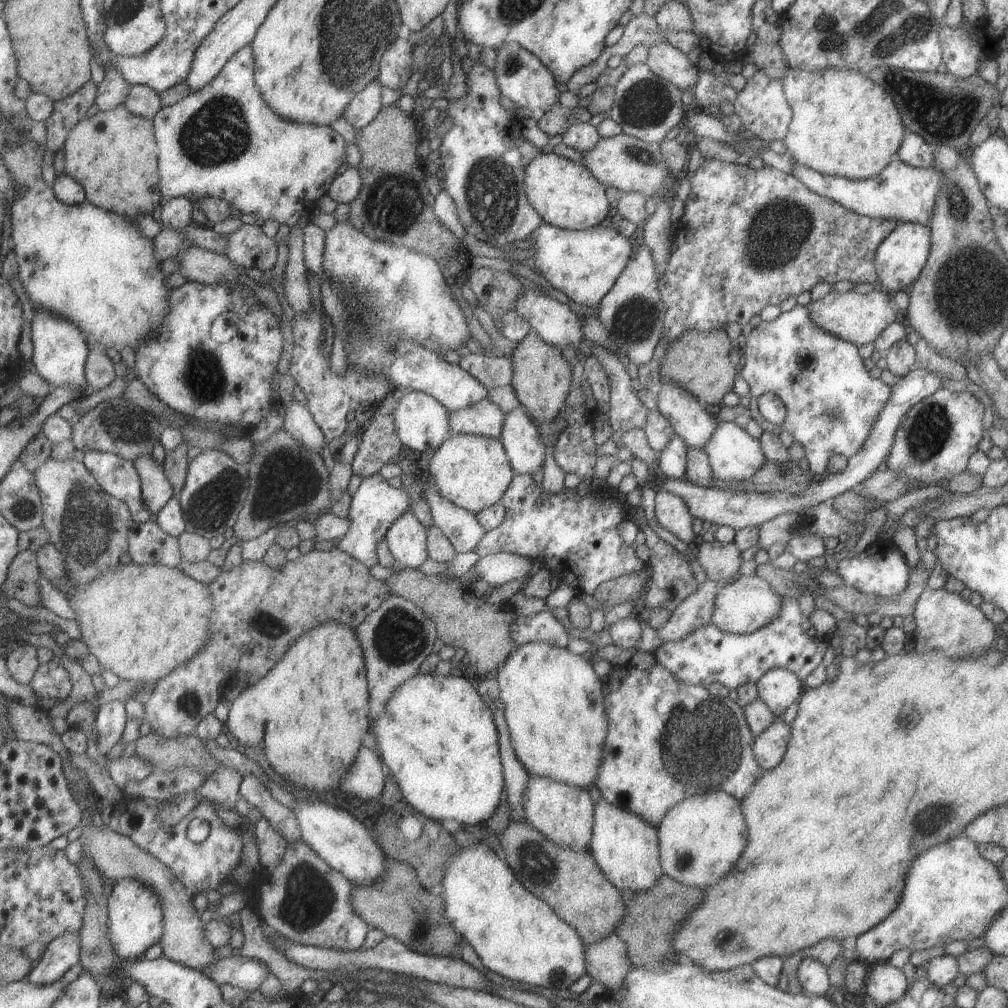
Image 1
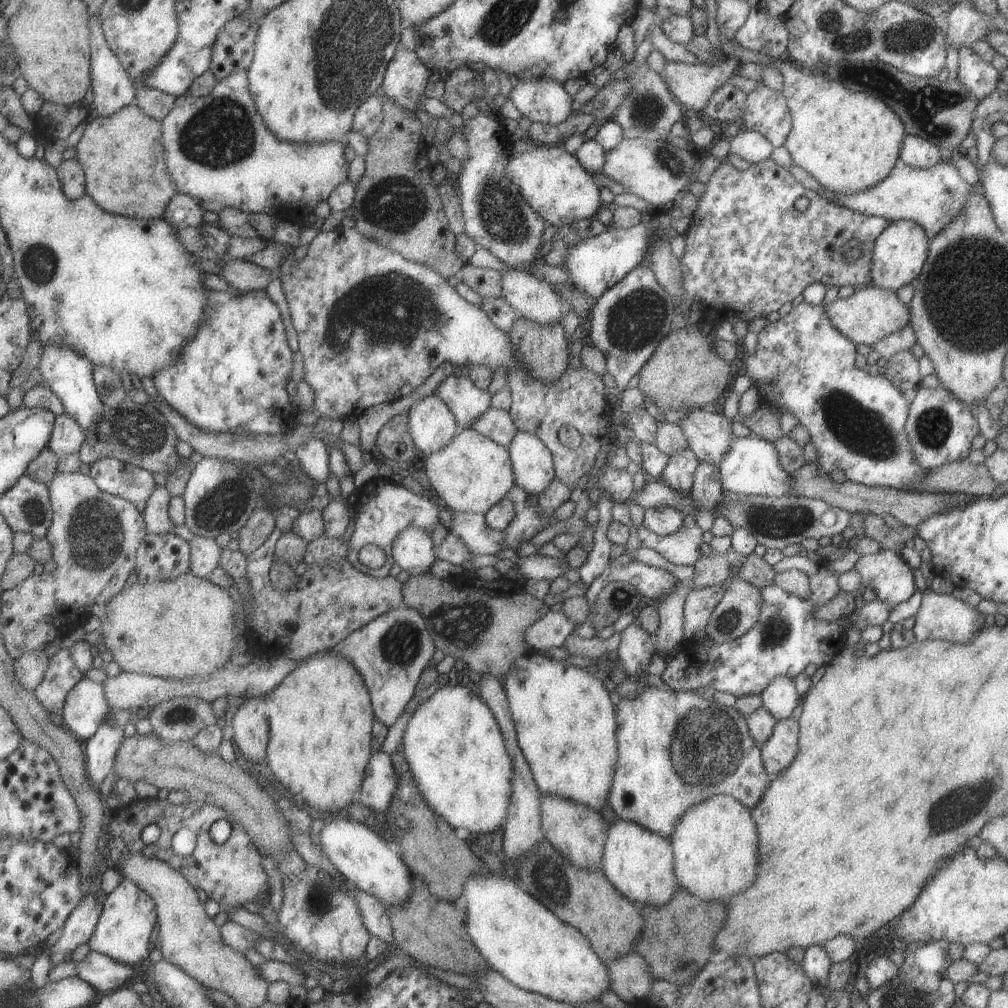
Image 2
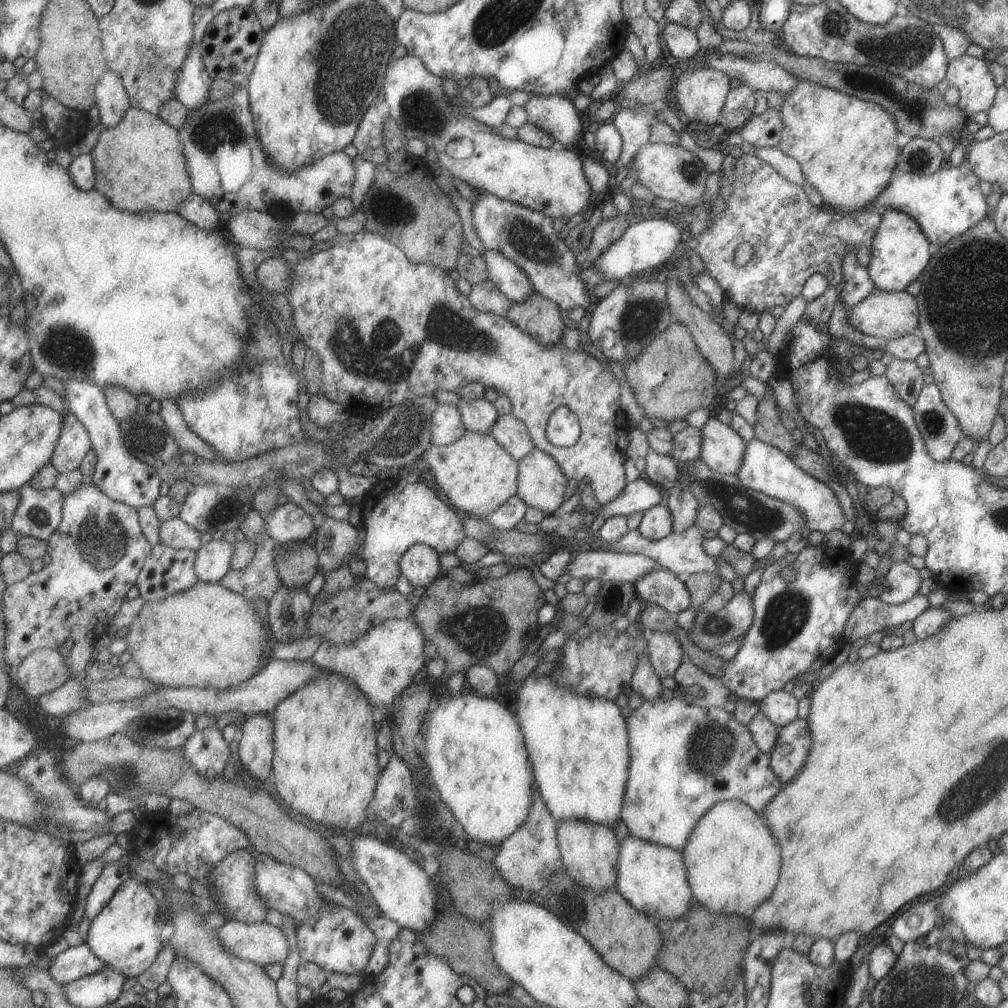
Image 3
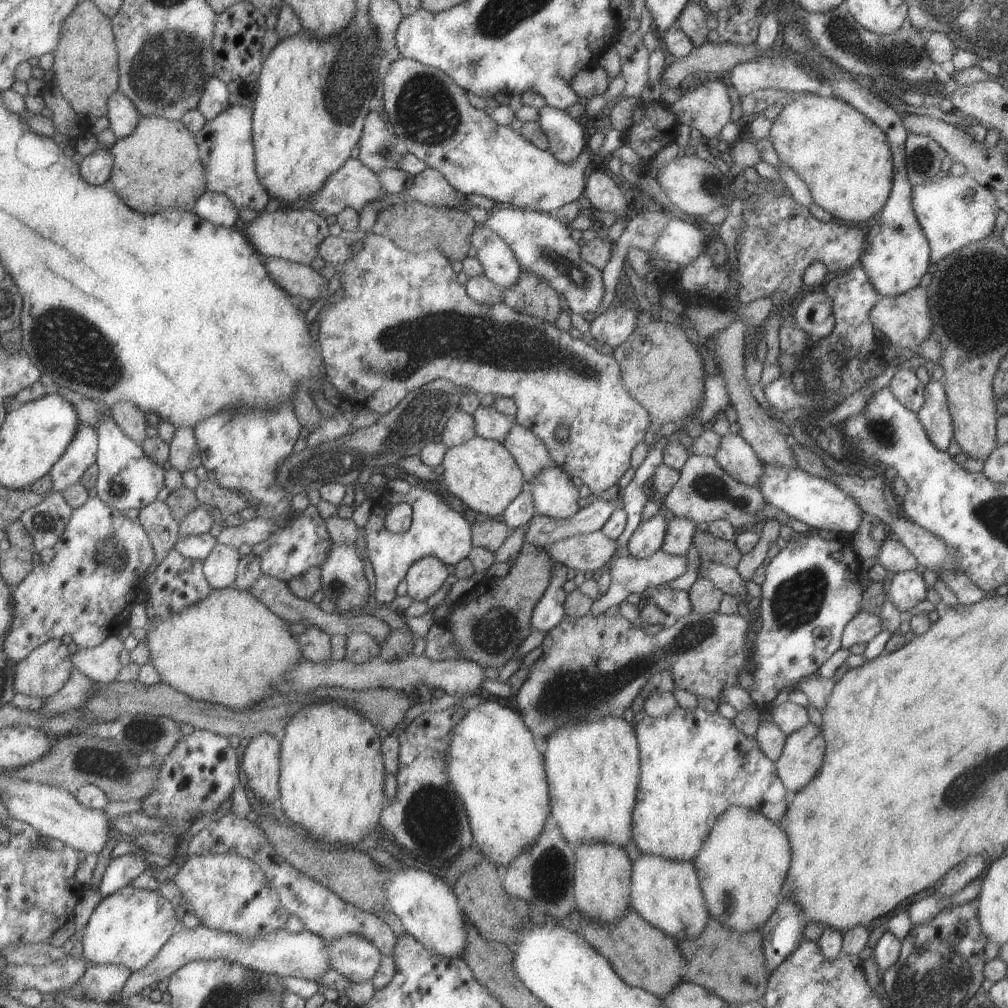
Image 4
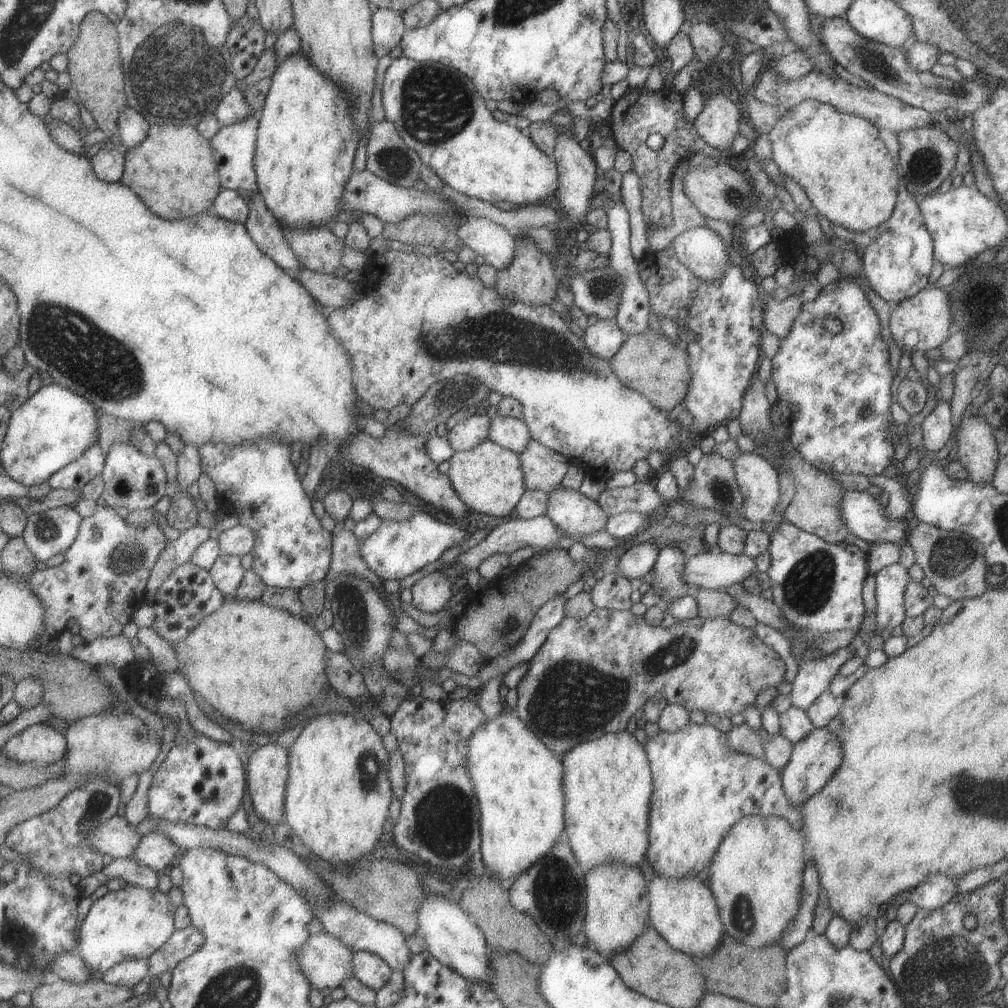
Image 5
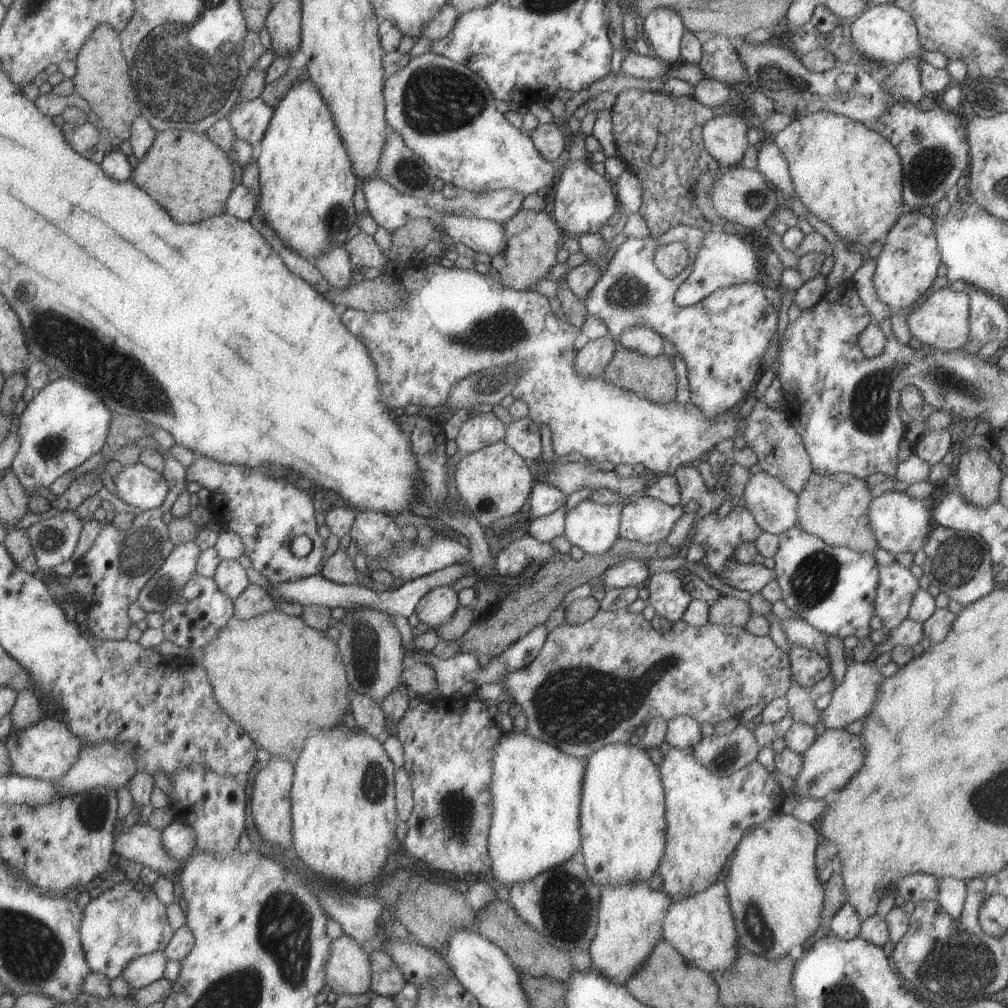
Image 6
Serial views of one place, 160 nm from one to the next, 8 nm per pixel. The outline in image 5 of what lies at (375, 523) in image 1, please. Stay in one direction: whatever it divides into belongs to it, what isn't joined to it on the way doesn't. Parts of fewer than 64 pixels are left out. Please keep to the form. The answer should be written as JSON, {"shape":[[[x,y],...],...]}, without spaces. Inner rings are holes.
{"shape":[[[412,508],[412,518],[408,522],[382,520],[380,526],[358,544],[363,562],[375,571],[381,580],[401,580],[416,570],[435,562],[444,550],[467,540],[464,526],[457,523],[445,524],[434,520],[429,514]]]}

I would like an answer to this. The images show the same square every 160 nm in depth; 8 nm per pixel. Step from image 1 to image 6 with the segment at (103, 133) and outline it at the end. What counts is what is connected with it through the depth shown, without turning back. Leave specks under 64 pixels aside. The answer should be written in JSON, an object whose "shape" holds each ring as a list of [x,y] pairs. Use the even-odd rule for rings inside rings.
{"shape":[[[184,130],[156,131],[152,145],[137,161],[130,180],[141,190],[145,190],[155,202],[159,202],[175,222],[191,224],[191,222],[199,222],[199,220],[205,220],[225,212],[225,201],[235,186],[231,163],[229,156],[216,144],[213,144],[205,133]]]}

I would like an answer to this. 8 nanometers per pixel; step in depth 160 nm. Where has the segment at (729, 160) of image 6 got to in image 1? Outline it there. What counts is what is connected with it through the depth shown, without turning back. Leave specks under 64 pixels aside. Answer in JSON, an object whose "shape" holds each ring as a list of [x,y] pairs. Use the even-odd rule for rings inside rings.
{"shape":[[[667,42],[649,47],[644,63],[655,76],[670,82],[681,93],[685,90],[693,92],[692,88],[698,82],[699,69],[687,59],[684,52]]]}

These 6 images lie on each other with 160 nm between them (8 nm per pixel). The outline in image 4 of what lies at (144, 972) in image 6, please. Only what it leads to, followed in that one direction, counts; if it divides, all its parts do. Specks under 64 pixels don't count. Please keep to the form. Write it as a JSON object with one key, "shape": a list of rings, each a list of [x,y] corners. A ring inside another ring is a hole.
{"shape":[[[89,964],[79,978],[82,994],[87,999],[111,1003],[130,974],[130,970],[120,964]]]}

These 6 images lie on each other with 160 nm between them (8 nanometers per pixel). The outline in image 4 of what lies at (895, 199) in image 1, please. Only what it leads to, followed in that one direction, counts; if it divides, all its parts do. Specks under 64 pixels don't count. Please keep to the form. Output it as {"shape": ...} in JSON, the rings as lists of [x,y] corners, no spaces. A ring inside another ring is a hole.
{"shape":[[[940,173],[936,178],[911,187],[914,215],[926,236],[930,248],[930,262],[939,262],[947,254],[995,234],[997,204],[990,188],[975,182],[967,174],[954,177]]]}

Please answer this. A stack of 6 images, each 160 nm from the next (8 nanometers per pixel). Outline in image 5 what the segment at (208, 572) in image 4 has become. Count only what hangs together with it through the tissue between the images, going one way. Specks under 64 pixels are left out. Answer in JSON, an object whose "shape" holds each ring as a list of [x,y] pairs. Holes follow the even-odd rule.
{"shape":[[[220,553],[208,570],[214,585],[225,598],[233,598],[236,588],[243,578],[244,570],[239,560],[239,557]]]}

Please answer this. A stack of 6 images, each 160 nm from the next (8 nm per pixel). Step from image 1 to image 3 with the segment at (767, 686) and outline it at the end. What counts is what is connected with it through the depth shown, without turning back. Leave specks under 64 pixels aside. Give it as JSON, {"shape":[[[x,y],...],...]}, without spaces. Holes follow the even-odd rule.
{"shape":[[[782,690],[770,692],[759,703],[760,712],[776,727],[782,728],[797,719],[797,699]]]}

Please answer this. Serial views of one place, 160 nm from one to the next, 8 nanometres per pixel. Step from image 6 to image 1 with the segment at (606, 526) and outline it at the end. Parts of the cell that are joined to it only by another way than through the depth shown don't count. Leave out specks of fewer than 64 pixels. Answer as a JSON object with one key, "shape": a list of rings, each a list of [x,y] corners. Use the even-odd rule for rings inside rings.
{"shape":[[[522,406],[504,413],[499,441],[510,467],[522,475],[532,476],[537,472],[548,454],[535,422],[525,414]]]}

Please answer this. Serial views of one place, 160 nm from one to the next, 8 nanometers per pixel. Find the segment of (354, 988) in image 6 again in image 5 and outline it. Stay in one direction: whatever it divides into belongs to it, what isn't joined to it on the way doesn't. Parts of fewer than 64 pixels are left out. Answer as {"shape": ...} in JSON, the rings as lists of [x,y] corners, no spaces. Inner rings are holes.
{"shape":[[[325,932],[311,935],[307,942],[295,952],[296,963],[299,963],[300,971],[306,976],[309,984],[315,989],[327,986],[330,990],[342,986],[342,982],[352,976],[351,955],[353,950]]]}

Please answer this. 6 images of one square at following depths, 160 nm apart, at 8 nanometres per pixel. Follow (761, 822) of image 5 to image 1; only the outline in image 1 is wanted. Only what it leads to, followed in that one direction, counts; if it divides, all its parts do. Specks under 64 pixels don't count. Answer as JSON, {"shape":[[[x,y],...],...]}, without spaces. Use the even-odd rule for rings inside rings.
{"shape":[[[725,790],[709,791],[675,803],[663,815],[656,829],[662,874],[698,889],[710,887],[727,875],[747,842],[740,802]]]}

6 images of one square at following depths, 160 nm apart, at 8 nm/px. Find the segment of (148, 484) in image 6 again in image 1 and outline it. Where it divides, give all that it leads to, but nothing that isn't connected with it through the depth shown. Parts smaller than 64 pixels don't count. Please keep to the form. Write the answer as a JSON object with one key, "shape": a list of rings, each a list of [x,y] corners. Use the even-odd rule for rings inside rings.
{"shape":[[[35,308],[30,329],[32,338],[31,368],[51,387],[72,386],[85,389],[85,396],[89,395],[90,391],[88,391],[84,375],[84,364],[89,348],[81,331],[72,322],[44,310],[37,311]],[[85,451],[82,463],[103,492],[128,506],[133,523],[149,521],[151,513],[143,504],[141,481],[131,461],[111,453]]]}

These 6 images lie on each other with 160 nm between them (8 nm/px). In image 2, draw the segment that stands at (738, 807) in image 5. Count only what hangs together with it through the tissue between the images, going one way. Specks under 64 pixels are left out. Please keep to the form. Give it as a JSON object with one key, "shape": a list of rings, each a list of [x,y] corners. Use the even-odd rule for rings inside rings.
{"shape":[[[646,685],[643,692],[640,692],[639,696],[633,700],[615,698],[614,717],[616,720],[615,734],[618,757],[608,789],[607,803],[609,803],[617,818],[638,824],[666,839],[669,839],[672,835],[680,816],[694,804],[703,802],[713,795],[729,795],[743,804],[745,808],[752,809],[761,800],[767,785],[773,780],[773,776],[768,775],[763,768],[760,748],[755,746],[755,741],[750,737],[746,717],[737,712],[734,707],[724,707],[714,699],[703,699],[701,694],[699,694],[700,696],[698,694],[699,692],[693,691],[659,690],[659,688]]]}

